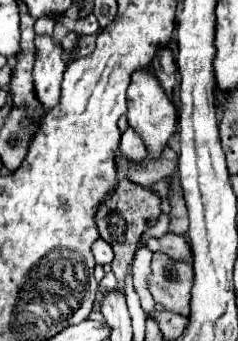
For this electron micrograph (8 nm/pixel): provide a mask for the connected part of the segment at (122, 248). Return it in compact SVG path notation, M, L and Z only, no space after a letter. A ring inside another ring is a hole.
M122 176L118 178L118 186L114 188L114 194L110 194L110 198L106 198L102 206L98 206L98 232L100 238L104 238L114 248L112 270L118 278L118 290L122 290L124 286L124 276L134 258L136 242L150 226L156 224L158 214L160 214L160 200L148 188L142 188Z

